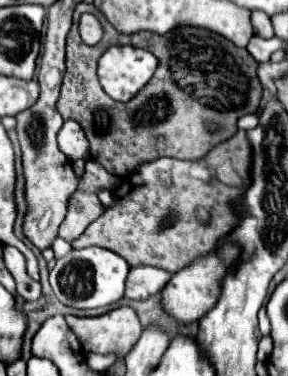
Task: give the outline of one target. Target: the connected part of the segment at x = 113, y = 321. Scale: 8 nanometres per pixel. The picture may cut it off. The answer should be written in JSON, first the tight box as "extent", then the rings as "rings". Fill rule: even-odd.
{"extent":[65,306,143,358],"rings":[[[121,306],[95,318],[65,316],[67,326],[77,334],[83,350],[97,354],[117,352],[119,358],[127,356],[129,348],[137,342],[143,328],[133,308]]]}

